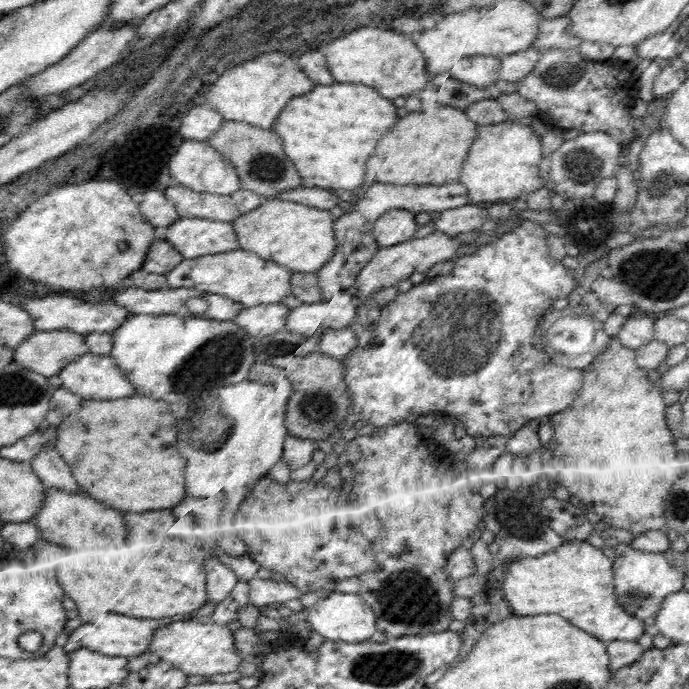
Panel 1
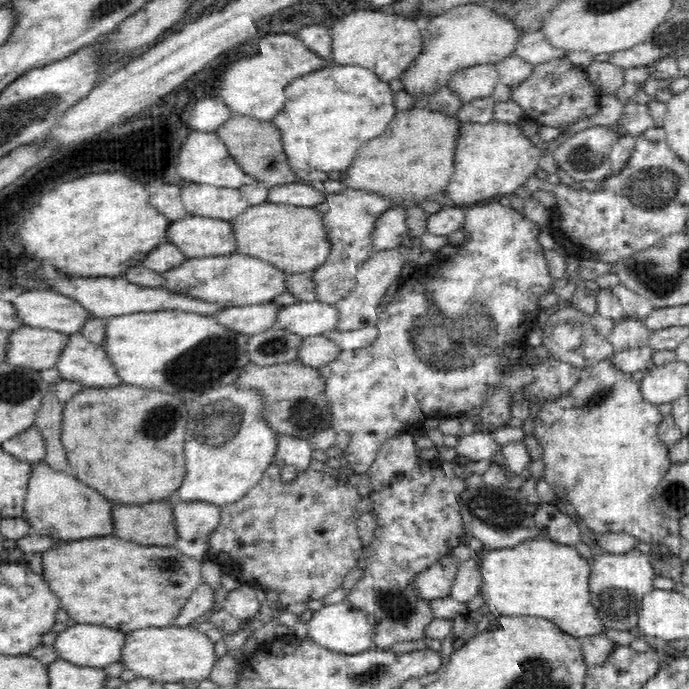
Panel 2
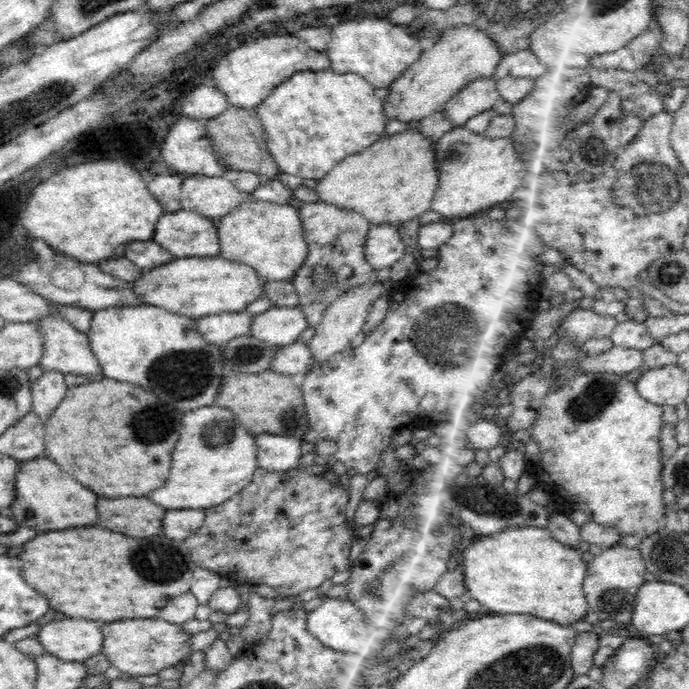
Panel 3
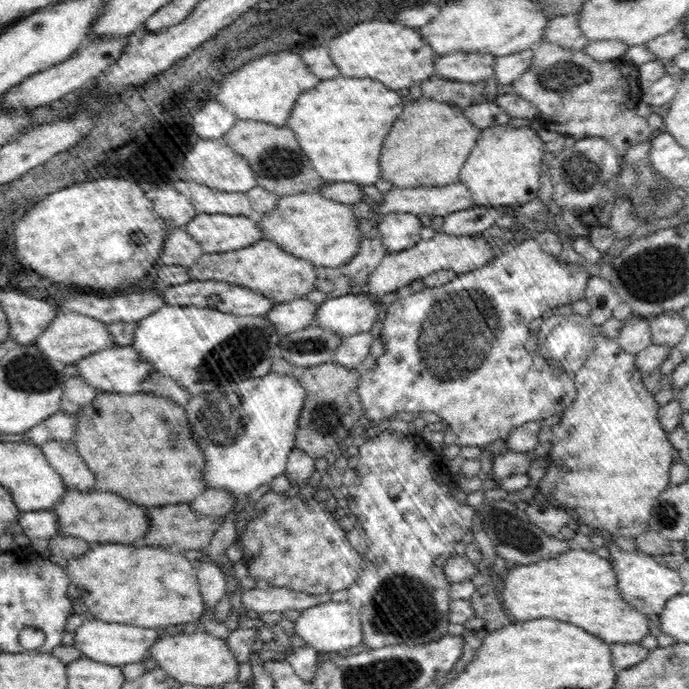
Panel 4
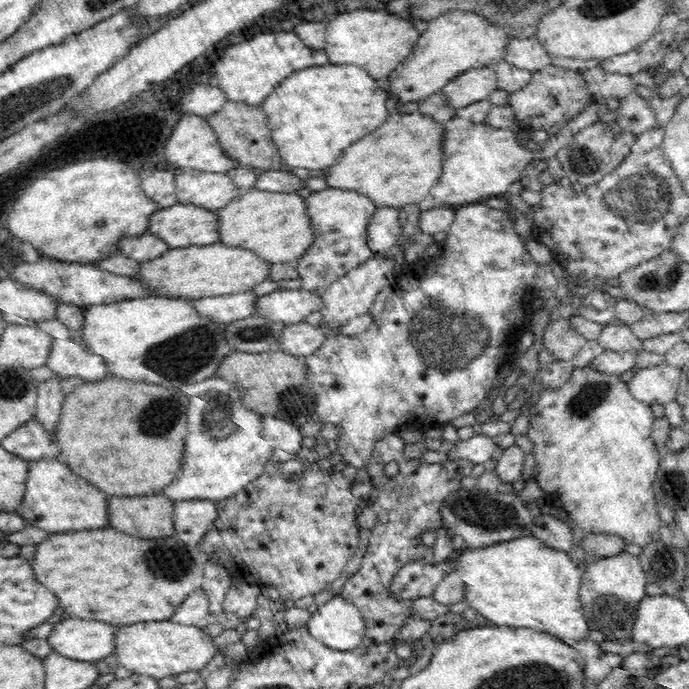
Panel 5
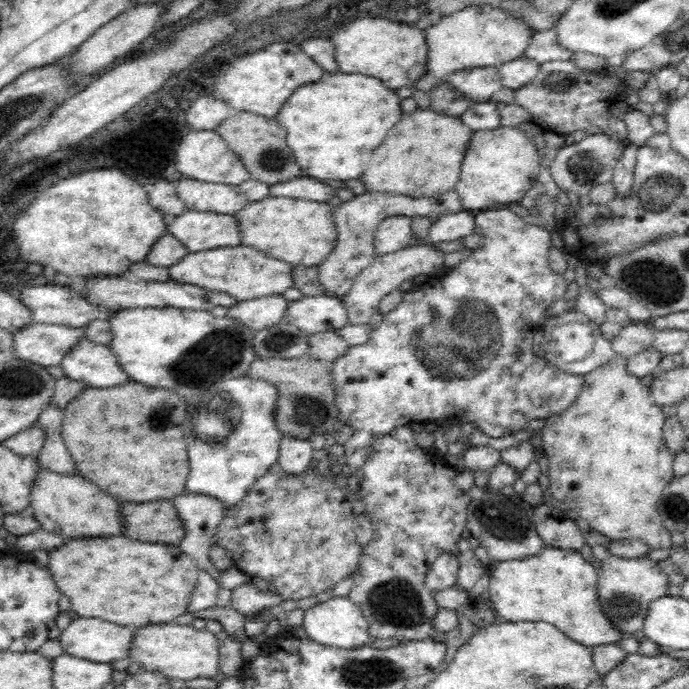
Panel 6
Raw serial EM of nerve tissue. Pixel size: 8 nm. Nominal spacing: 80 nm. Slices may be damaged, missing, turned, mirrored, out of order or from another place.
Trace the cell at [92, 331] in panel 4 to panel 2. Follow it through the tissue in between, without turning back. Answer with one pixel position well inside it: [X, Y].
[34, 349]

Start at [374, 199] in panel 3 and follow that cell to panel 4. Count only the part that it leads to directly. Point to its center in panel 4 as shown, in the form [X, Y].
[430, 142]

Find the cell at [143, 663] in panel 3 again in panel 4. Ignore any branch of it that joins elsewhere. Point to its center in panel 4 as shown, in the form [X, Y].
[200, 659]

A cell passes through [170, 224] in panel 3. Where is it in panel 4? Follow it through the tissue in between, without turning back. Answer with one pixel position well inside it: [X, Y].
[212, 232]

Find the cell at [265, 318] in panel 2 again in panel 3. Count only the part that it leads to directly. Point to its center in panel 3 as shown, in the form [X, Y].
[217, 330]

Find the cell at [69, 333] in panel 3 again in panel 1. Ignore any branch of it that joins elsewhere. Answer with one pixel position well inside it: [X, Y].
[93, 377]

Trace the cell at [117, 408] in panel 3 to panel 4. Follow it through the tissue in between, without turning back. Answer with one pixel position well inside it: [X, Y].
[141, 446]

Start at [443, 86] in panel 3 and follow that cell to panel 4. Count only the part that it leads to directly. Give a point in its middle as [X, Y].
[500, 25]

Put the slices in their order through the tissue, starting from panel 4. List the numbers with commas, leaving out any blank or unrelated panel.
4, 1, 6, 2, 5, 3

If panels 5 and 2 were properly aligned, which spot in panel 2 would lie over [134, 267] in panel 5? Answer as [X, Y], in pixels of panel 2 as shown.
[148, 277]

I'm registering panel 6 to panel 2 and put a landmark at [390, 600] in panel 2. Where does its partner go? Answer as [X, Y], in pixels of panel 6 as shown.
[388, 594]

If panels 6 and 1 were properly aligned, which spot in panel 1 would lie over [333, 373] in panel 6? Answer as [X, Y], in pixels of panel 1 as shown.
[333, 367]

